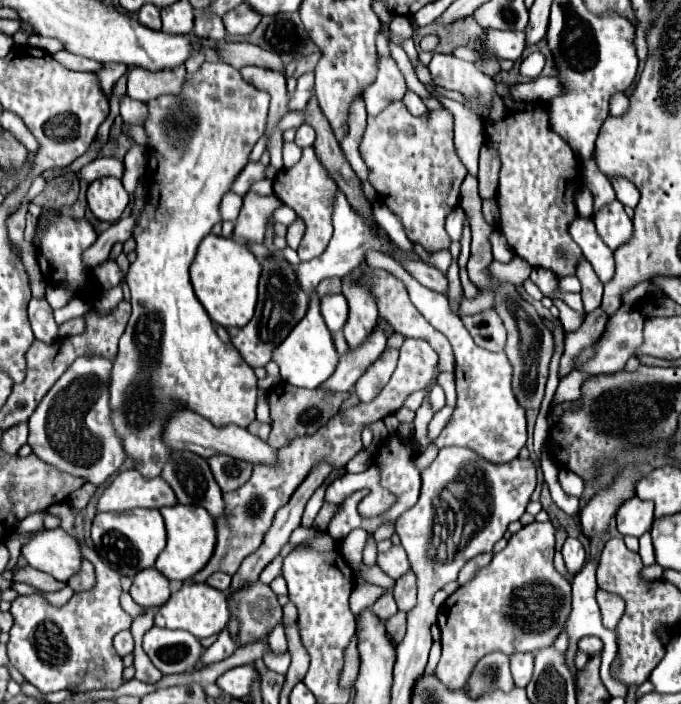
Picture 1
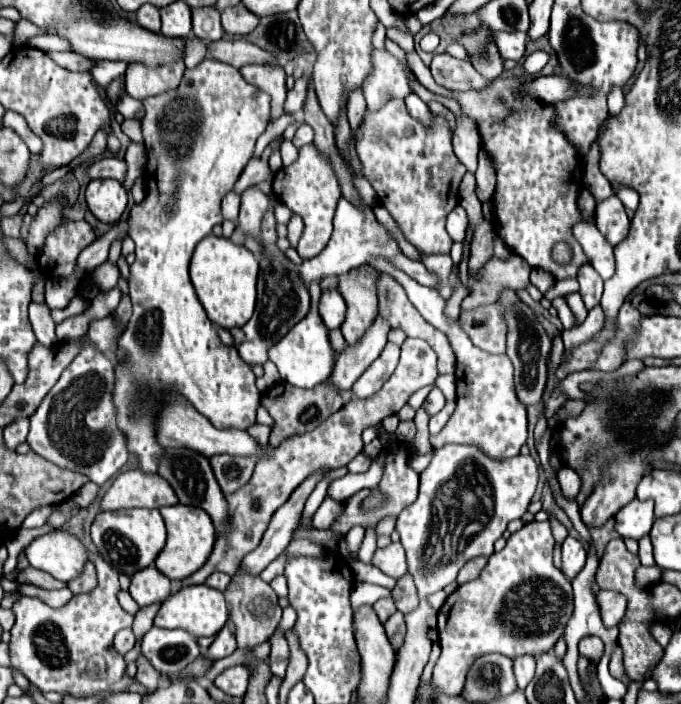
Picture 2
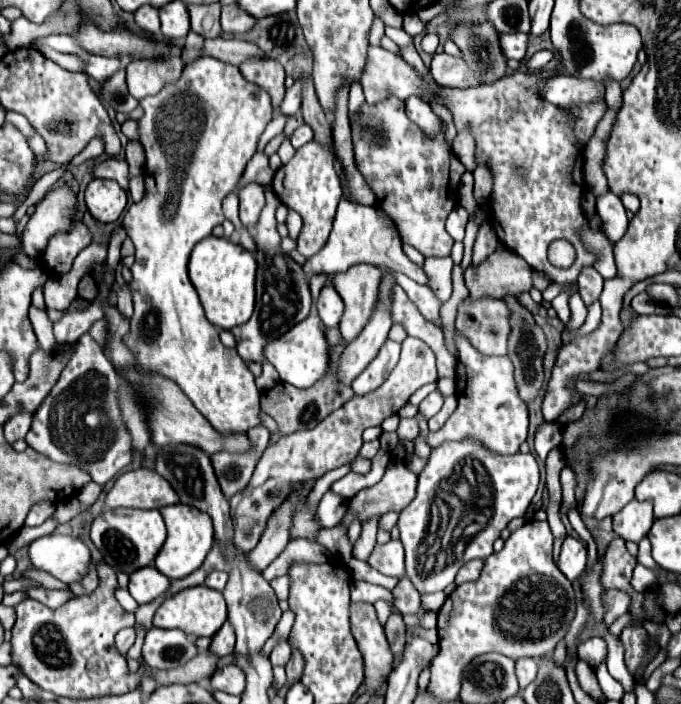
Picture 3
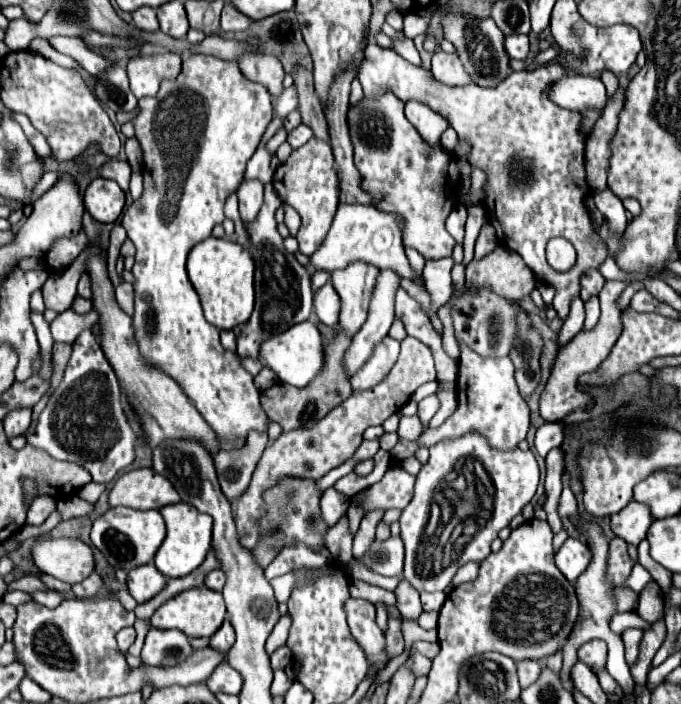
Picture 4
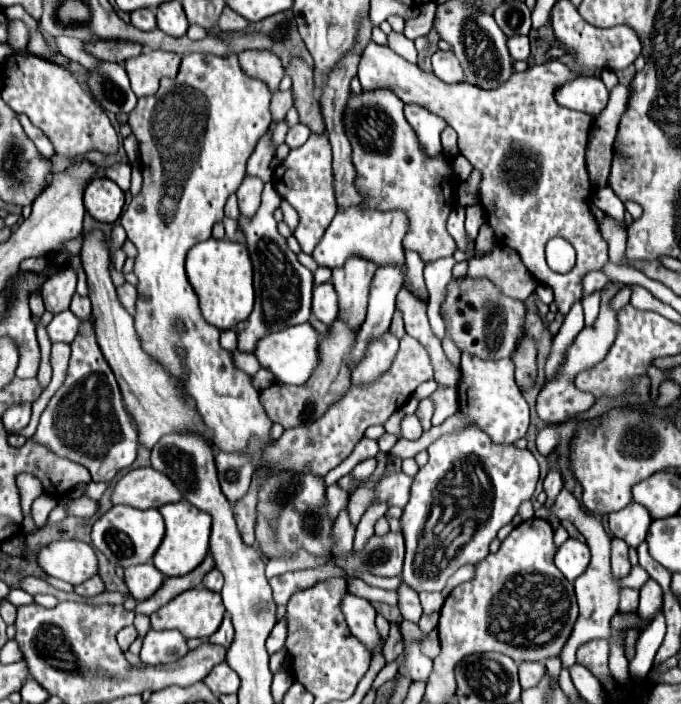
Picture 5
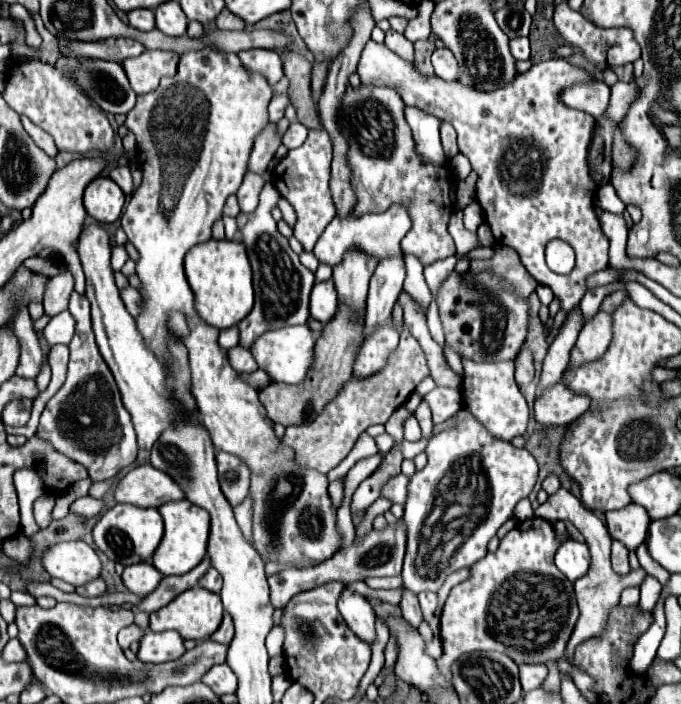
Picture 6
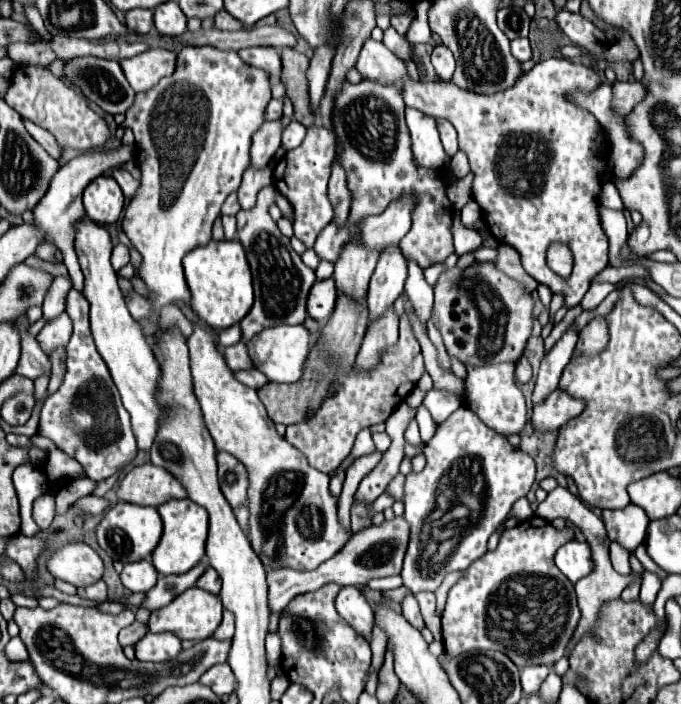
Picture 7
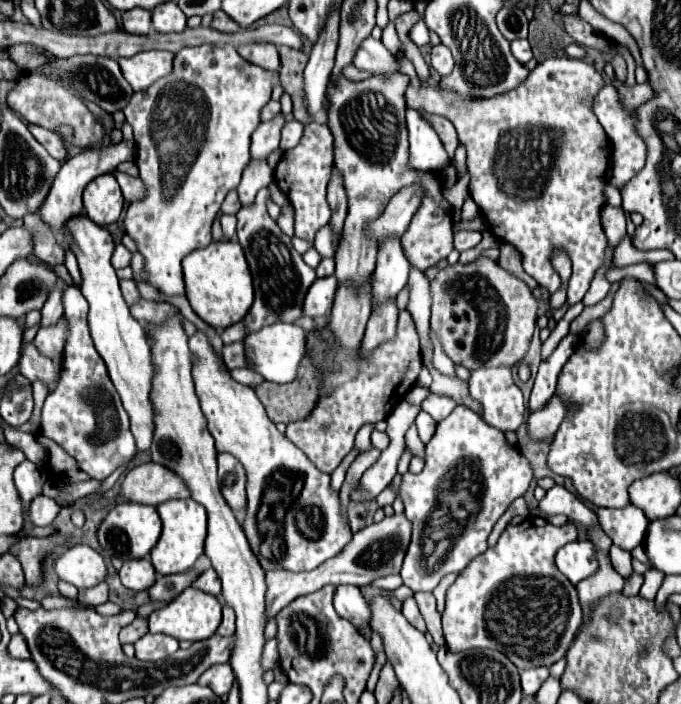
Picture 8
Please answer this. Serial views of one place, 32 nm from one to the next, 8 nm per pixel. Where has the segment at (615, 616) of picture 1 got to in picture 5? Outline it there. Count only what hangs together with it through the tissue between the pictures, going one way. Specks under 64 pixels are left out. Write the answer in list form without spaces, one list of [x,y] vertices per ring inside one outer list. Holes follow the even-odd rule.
[[[632,588],[620,590],[620,612],[634,612],[638,608],[638,592]]]

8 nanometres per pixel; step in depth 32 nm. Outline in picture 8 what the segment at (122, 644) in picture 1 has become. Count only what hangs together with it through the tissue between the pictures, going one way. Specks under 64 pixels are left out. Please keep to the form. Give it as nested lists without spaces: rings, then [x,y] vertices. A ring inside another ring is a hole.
[[[136,618],[132,624],[128,624],[126,628],[122,628],[122,632],[120,632],[120,642],[122,642],[122,644],[134,644],[134,642],[140,640],[146,632],[148,632],[148,622],[142,620],[142,618]]]

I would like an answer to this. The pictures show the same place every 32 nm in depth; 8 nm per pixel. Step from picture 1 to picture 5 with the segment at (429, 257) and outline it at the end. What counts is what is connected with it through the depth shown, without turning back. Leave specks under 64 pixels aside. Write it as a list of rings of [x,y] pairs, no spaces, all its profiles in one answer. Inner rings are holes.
[[[444,258],[436,262],[428,262],[424,268],[424,280],[426,288],[430,294],[430,304],[428,304],[428,318],[432,332],[438,334],[438,338],[444,338],[444,322],[440,318],[440,304],[444,302],[444,294],[448,290],[448,282],[452,280],[452,266],[454,258]]]

